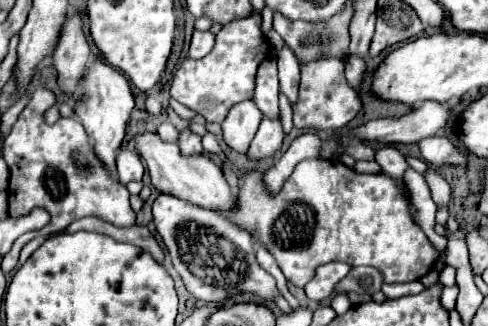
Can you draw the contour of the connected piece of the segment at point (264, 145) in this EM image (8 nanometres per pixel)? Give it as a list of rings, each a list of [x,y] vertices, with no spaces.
[[[264,118],[254,140],[252,140],[252,146],[248,150],[248,158],[252,162],[274,158],[282,146],[282,138],[284,138],[284,132],[282,132],[280,120]]]

